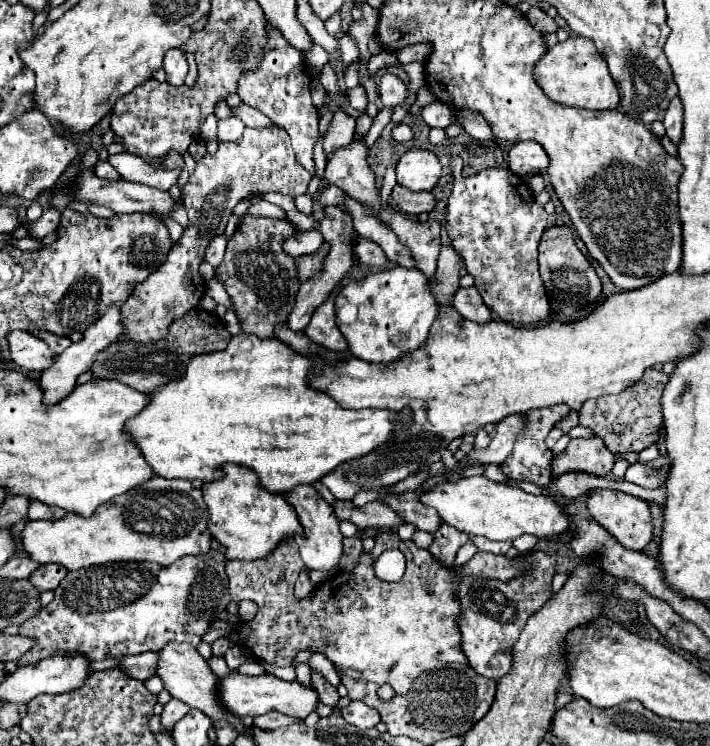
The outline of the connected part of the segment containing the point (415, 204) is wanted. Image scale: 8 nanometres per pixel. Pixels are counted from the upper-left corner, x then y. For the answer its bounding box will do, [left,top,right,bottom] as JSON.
[391,185,437,215]

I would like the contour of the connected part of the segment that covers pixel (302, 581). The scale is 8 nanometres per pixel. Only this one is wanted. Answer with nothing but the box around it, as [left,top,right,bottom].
[295,569,315,597]

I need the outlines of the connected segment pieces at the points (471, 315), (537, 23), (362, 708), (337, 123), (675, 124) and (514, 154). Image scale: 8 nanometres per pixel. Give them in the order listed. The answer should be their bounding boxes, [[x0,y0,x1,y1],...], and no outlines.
[[453,287,491,323],[527,7,559,35],[341,701,381,729],[323,109,355,155],[663,97,683,145],[509,141,549,177]]

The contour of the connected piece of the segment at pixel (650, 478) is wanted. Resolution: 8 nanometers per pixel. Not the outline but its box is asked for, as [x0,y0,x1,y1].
[625,453,671,487]

